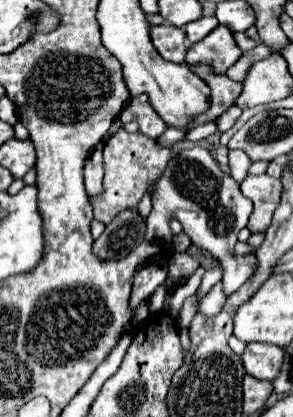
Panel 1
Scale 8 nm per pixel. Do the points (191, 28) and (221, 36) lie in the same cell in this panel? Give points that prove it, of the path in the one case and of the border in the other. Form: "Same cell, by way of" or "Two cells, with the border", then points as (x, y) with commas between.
Two cells, with the border (189, 44), (197, 43), (199, 42), (199, 40), (205, 38), (205, 36), (207, 36), (207, 34), (209, 34), (211, 30), (214, 30), (219, 24)

